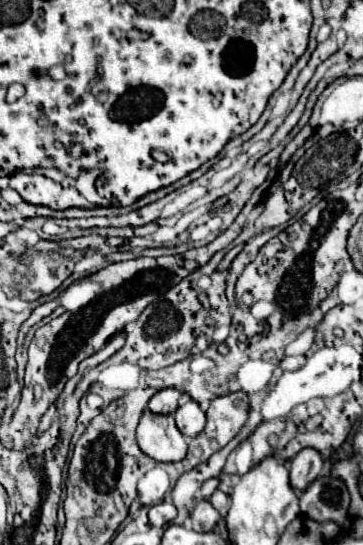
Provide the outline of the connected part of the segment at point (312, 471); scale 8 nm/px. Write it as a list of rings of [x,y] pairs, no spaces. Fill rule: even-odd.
[[[302,449],[292,461],[290,461],[290,487],[298,493],[314,481],[314,477],[320,475],[324,461],[316,449]]]

